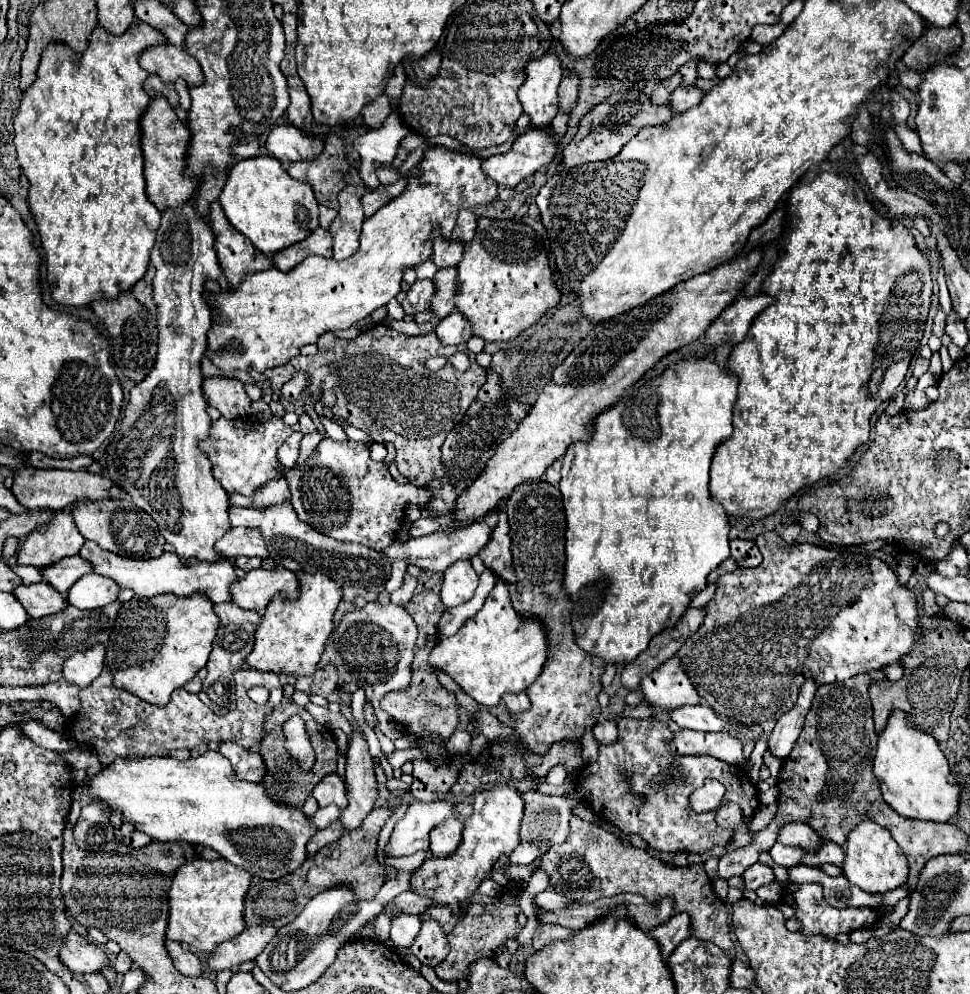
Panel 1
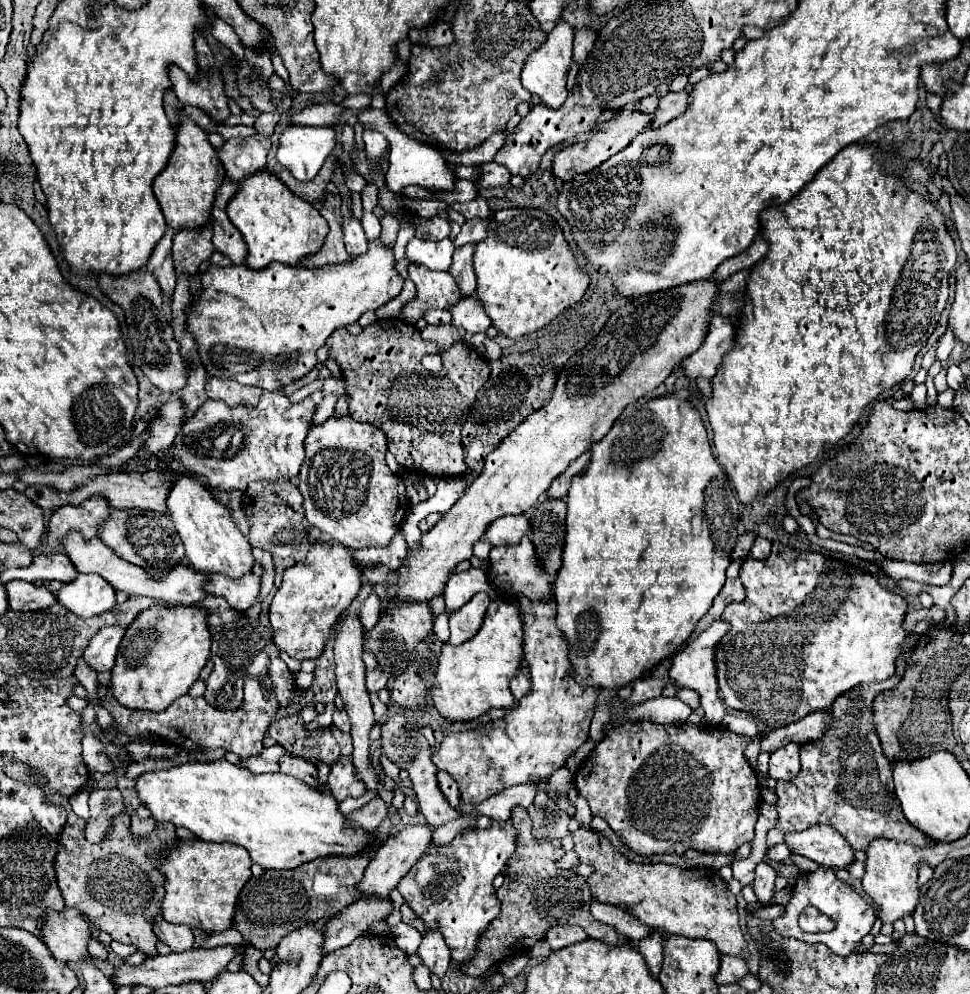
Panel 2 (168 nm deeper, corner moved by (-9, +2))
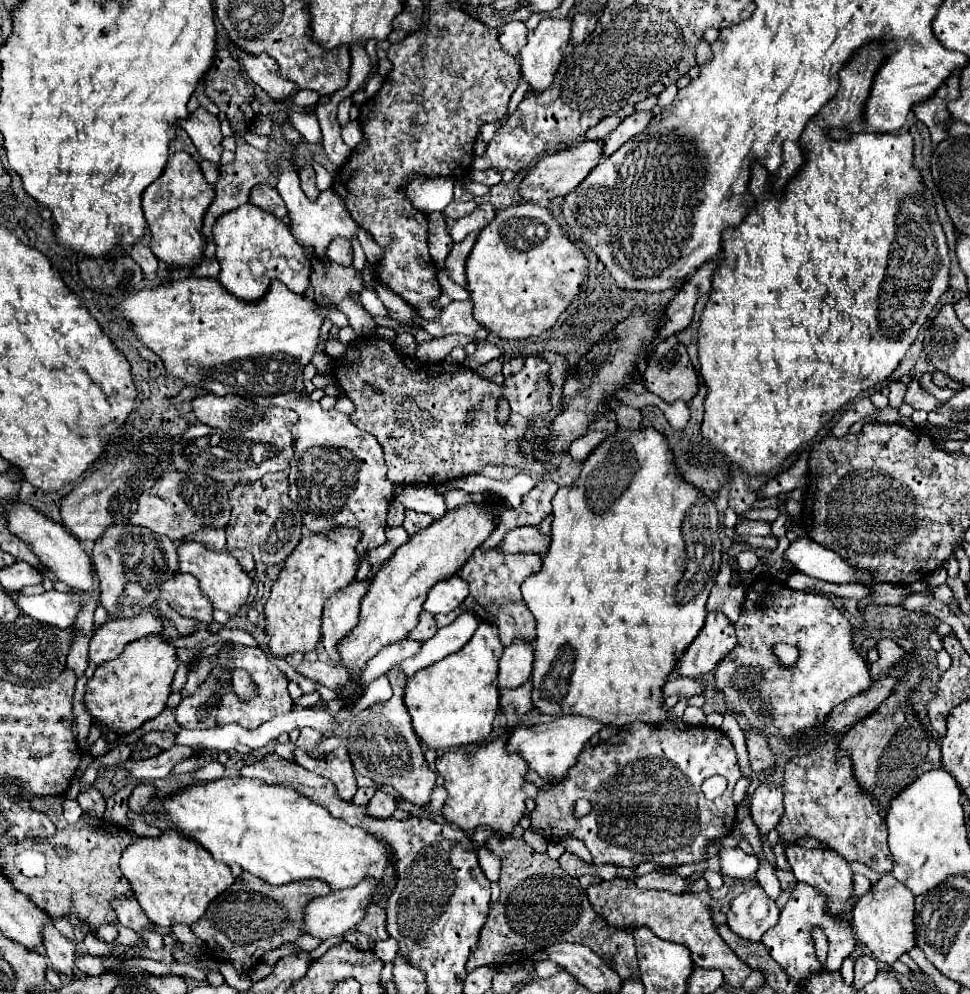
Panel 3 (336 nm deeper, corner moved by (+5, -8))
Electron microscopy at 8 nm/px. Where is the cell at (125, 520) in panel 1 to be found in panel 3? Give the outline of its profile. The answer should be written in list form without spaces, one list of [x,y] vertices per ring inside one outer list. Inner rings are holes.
[[[132,524],[108,526],[108,530],[102,534],[102,538],[94,542],[92,562],[96,568],[98,580],[100,580],[100,604],[104,606],[108,616],[112,616],[112,618],[134,618],[144,608],[152,606],[158,600],[162,582],[168,580],[178,570],[176,544],[166,536],[152,534],[152,530],[142,528],[142,526],[132,526]]]

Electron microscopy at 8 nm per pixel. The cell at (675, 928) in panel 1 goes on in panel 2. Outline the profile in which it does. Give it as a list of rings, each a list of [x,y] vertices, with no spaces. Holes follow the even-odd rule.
[[[662,930],[658,932],[652,932],[646,940],[640,940],[638,946],[640,946],[640,952],[644,954],[646,962],[648,962],[648,968],[654,976],[660,974],[660,968],[662,968],[662,960],[664,960],[664,934]]]

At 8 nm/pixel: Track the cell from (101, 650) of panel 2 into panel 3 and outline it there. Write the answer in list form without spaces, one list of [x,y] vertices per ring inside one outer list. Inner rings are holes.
[[[140,614],[130,620],[108,620],[104,626],[94,630],[90,640],[90,660],[102,664],[116,658],[128,642],[146,636],[160,636],[164,632],[162,622],[156,614]]]

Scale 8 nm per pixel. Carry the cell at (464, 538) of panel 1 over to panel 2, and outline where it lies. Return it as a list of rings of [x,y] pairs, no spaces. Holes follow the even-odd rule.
[[[520,514],[520,516],[502,516],[486,528],[482,540],[488,540],[492,546],[518,544],[526,530],[530,530],[530,522],[524,514]]]

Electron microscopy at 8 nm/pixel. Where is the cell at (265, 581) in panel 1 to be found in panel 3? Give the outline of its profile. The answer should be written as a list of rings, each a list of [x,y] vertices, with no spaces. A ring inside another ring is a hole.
[[[174,574],[160,586],[160,600],[168,602],[180,616],[198,618],[204,624],[212,622],[212,604],[202,594],[192,574]]]

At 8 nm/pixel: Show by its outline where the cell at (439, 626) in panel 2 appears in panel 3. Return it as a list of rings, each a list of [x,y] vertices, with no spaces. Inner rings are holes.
[[[480,548],[478,586],[470,586],[470,596],[466,598],[466,602],[460,606],[458,612],[450,612],[446,616],[436,616],[438,626],[446,626],[446,624],[454,622],[456,616],[462,614],[462,612],[472,612],[482,622],[498,626],[500,640],[502,640],[504,646],[510,646],[514,642],[514,638],[524,638],[524,640],[532,642],[536,638],[536,620],[522,600],[520,584],[528,576],[536,574],[540,568],[542,568],[542,558],[538,554],[524,554],[524,552],[504,554],[500,550],[482,550]]]

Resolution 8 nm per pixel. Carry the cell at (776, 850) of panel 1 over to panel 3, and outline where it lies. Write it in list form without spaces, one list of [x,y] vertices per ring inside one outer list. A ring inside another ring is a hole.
[[[722,848],[718,858],[724,878],[750,878],[758,870],[758,858],[744,854],[740,848]]]

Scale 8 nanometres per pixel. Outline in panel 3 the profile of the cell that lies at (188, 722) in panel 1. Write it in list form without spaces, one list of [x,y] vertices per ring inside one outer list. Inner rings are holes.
[[[236,670],[232,674],[232,688],[236,688],[236,694],[242,696],[242,700],[248,700],[256,692],[254,682],[250,680],[250,676],[244,670]]]

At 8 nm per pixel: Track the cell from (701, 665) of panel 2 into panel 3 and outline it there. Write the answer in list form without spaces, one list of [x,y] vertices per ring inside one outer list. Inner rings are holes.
[[[710,612],[698,638],[688,646],[678,662],[682,676],[700,678],[712,672],[718,662],[736,646],[734,624],[722,612]]]

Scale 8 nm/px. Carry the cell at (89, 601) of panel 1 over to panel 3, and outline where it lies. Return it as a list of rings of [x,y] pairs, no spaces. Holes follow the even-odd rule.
[[[56,590],[44,592],[40,596],[18,594],[16,606],[18,606],[20,614],[24,614],[36,622],[52,624],[58,628],[70,628],[78,610],[82,608],[82,596],[80,594],[62,594]]]

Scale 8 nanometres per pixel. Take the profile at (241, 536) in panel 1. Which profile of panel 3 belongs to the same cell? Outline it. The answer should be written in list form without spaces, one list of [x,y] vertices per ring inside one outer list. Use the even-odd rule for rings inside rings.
[[[272,472],[264,478],[248,484],[240,484],[230,492],[232,518],[226,528],[228,548],[248,550],[256,562],[262,564],[280,564],[292,554],[302,536],[302,518],[296,510],[296,504],[288,496],[288,474]]]

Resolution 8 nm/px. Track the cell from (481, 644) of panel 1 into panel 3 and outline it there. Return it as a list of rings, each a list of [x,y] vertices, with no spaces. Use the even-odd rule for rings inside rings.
[[[480,622],[478,630],[462,650],[418,670],[418,674],[406,680],[404,702],[412,718],[412,728],[422,744],[430,750],[446,750],[476,744],[490,736],[492,720],[500,708],[496,676],[502,650],[504,646],[496,626]]]

